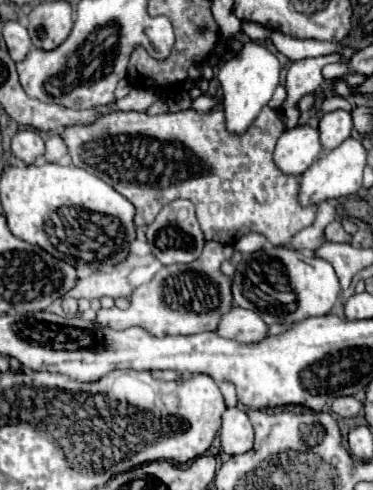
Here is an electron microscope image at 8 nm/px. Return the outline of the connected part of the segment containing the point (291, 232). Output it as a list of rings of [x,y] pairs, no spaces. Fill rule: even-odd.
[[[218,99],[208,113],[198,113],[194,109],[164,115],[112,111],[102,115],[92,125],[66,127],[60,135],[66,141],[68,151],[72,155],[72,163],[76,167],[82,167],[88,173],[106,181],[136,207],[134,223],[138,227],[150,225],[158,211],[170,201],[186,197],[194,203],[198,223],[208,241],[234,245],[240,237],[256,231],[266,235],[272,245],[288,245],[298,231],[314,223],[318,205],[300,205],[300,177],[282,173],[272,159],[276,141],[284,133],[284,129],[286,127],[282,123],[280,111],[272,111],[268,105],[264,105],[262,113],[256,117],[254,125],[250,125],[246,133],[232,135],[226,129],[222,99]]]

